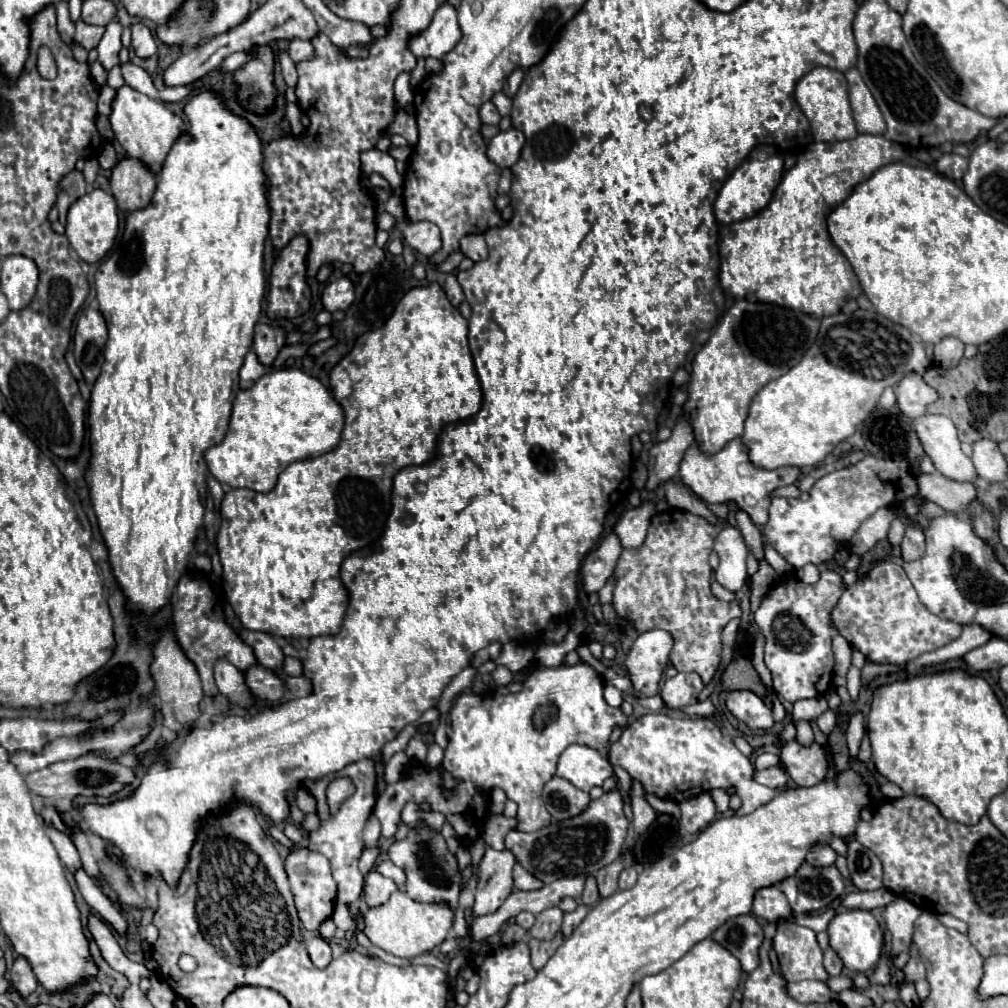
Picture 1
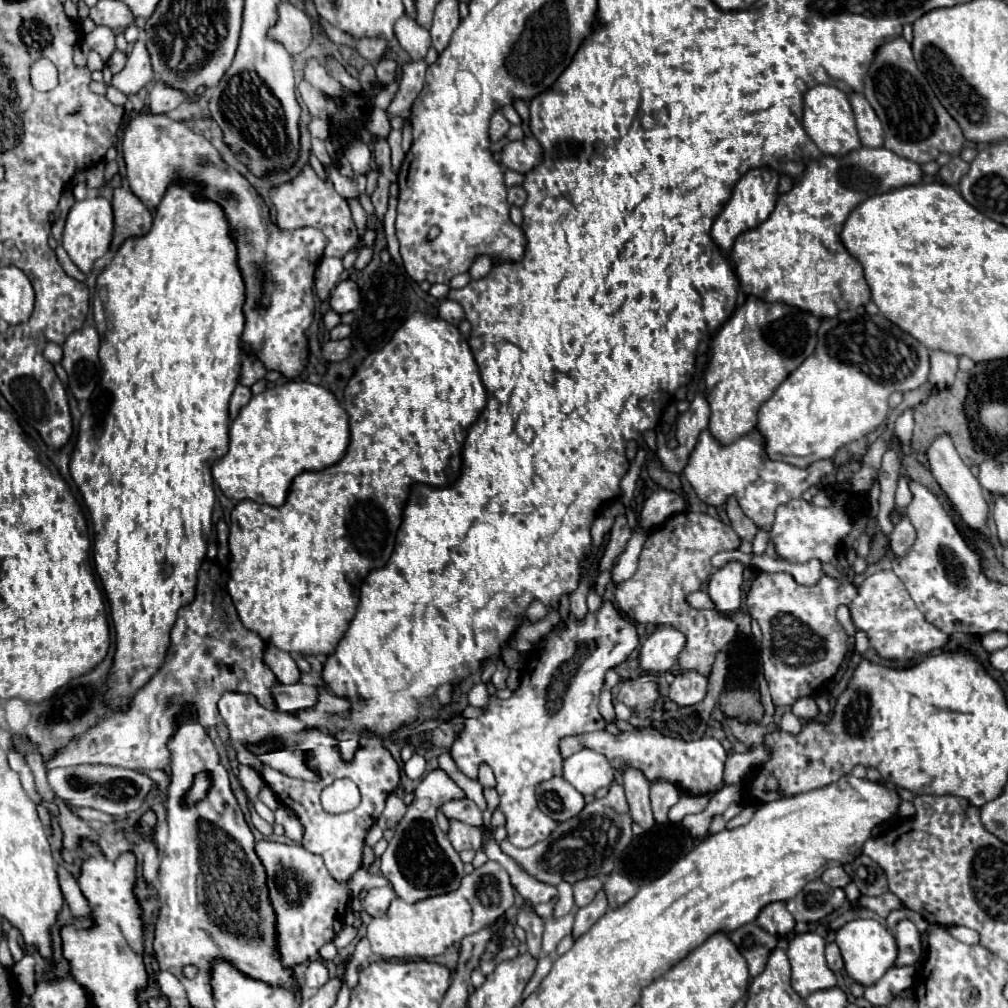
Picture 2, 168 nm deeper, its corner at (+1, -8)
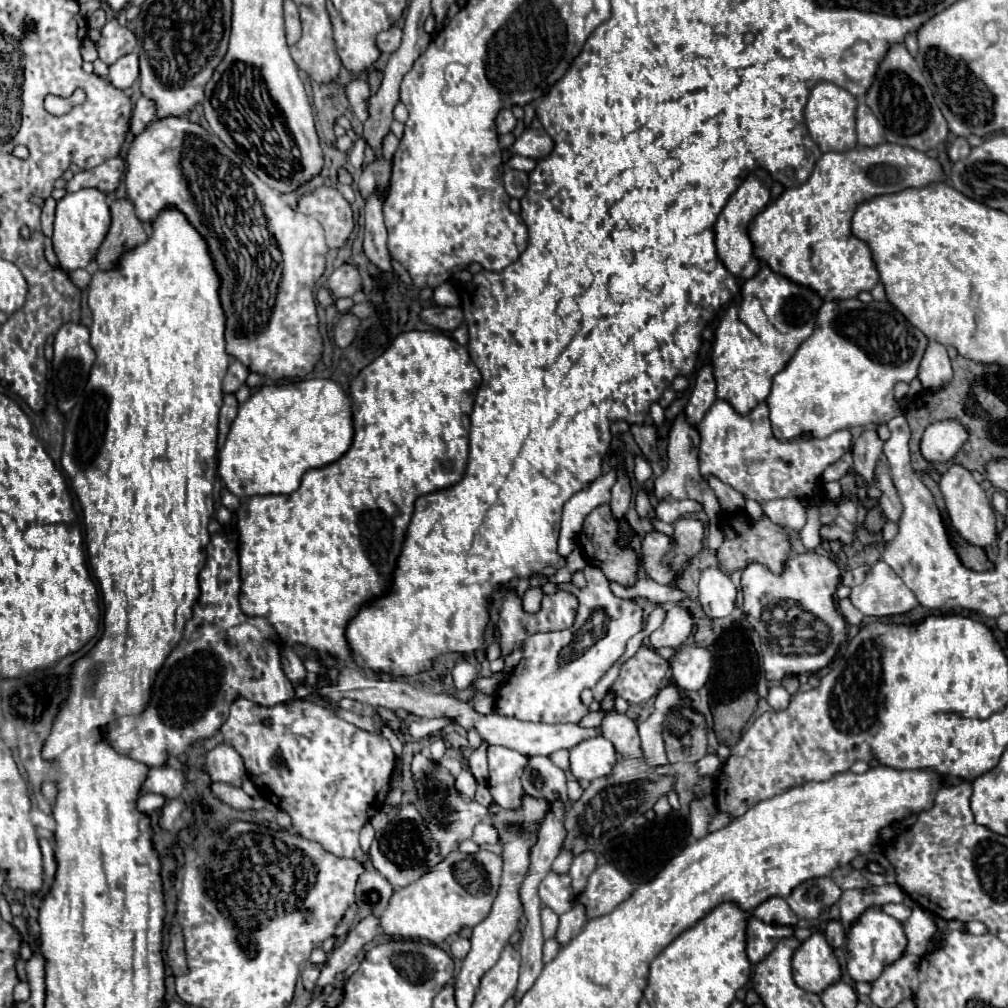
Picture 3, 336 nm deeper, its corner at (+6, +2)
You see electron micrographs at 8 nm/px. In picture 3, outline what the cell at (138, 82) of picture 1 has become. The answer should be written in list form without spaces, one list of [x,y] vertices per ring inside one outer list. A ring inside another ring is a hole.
[[[116,19],[108,21],[102,29],[102,37],[96,43],[98,47],[98,55],[106,65],[112,65],[118,57],[122,57],[124,53],[136,51],[136,37],[130,29],[120,27]]]

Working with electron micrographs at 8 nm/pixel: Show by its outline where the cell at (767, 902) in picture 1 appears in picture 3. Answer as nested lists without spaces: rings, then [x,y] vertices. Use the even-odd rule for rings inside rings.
[[[770,897],[768,901],[760,903],[752,911],[752,915],[770,925],[794,925],[798,921],[794,911],[790,911],[788,903],[782,897]]]

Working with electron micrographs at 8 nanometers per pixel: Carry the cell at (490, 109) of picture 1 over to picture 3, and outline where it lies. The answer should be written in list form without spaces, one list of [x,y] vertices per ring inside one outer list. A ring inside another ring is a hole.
[[[502,109],[498,115],[496,115],[496,131],[502,135],[502,133],[510,133],[516,125],[516,117],[512,115],[510,109]]]

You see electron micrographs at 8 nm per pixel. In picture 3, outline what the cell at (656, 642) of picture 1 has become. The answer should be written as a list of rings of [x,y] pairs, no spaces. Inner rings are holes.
[[[672,607],[666,613],[664,623],[650,635],[650,645],[654,649],[660,649],[660,647],[676,649],[690,637],[692,627],[694,627],[694,621],[690,617],[690,611],[682,607]]]

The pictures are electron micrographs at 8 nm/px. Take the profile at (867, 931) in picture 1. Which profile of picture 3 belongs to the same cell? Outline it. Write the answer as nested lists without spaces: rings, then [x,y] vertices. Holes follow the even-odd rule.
[[[866,909],[846,931],[846,969],[854,981],[872,983],[894,959],[902,957],[906,949],[906,935],[902,923],[886,915],[882,909]]]

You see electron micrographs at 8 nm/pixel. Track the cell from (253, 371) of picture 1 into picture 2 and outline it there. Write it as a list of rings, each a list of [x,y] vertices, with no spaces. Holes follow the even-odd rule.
[[[237,385],[235,391],[233,391],[233,395],[231,395],[231,403],[229,403],[229,417],[235,419],[235,417],[239,415],[239,409],[241,409],[243,405],[247,405],[247,401],[249,401],[251,397],[253,397],[253,395],[251,395],[251,389],[249,389],[249,387]]]

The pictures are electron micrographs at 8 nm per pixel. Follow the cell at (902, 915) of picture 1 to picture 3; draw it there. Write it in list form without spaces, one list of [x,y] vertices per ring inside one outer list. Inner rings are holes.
[[[918,905],[912,907],[912,915],[902,923],[908,945],[906,945],[906,953],[912,955],[926,955],[930,941],[936,933],[936,925],[930,917],[930,913],[926,913],[924,909],[920,909]]]

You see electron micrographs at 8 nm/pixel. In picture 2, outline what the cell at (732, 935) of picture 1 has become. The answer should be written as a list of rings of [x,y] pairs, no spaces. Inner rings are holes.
[[[747,923],[735,929],[731,933],[731,939],[747,959],[751,977],[757,977],[765,969],[769,953],[777,947],[777,937],[769,935],[765,929],[759,929],[759,925],[755,923]]]

